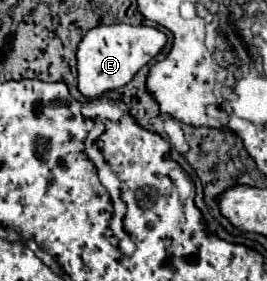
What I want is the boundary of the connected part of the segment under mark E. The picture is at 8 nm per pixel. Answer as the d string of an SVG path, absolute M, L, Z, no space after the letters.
M100 25L84 35L78 45L78 89L86 97L98 97L104 91L124 87L144 65L148 65L166 47L166 35L145 25Z

